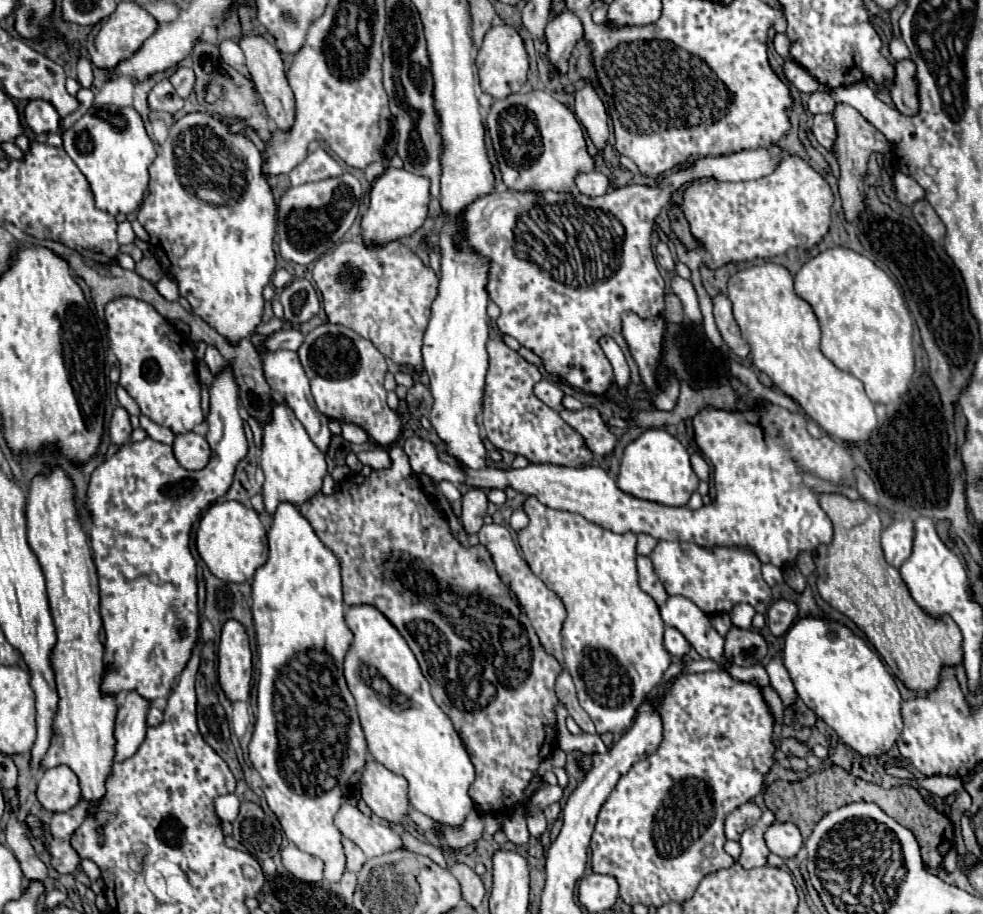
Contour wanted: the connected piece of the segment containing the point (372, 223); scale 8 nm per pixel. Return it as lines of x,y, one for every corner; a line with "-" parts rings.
388,167
374,183
370,191
370,207
366,215
362,217
362,235
368,245
374,243
386,243
392,239
398,239
402,235
414,233
418,227
428,217
428,203
430,203
430,193
428,193
430,181
426,177
418,177
416,173
396,167

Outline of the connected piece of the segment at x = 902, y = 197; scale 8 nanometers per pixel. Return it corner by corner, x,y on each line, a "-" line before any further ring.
896,171
894,177
892,177
892,181
894,181
894,189
896,189
896,199
900,203
912,205
912,203
916,203
918,199
924,197
924,189
912,177

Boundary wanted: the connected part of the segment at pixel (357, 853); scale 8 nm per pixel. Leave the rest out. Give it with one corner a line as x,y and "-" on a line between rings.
346,837
342,839
342,845
344,845
344,853
346,853
346,869
358,873
362,869
362,865
366,863
366,855
362,853
362,849
356,843
352,843

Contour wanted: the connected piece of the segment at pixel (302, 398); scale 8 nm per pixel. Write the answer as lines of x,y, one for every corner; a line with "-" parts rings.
276,351
276,353
264,353
262,357
262,365
264,365
264,377
268,381
268,385
280,395
284,397
284,401
290,405
290,409
294,411
294,415
300,419
300,423
304,425
306,433
310,435
312,443
326,453
326,449
330,447
330,429
328,429
328,417
318,413
318,407
314,405
312,393
310,393
310,381
300,365
298,353
296,351

